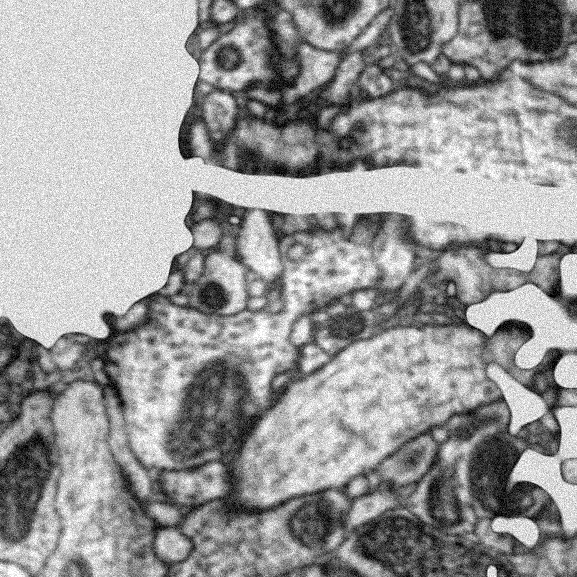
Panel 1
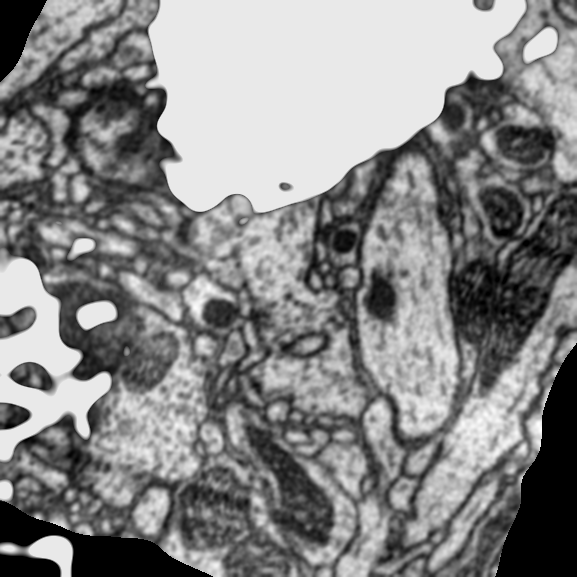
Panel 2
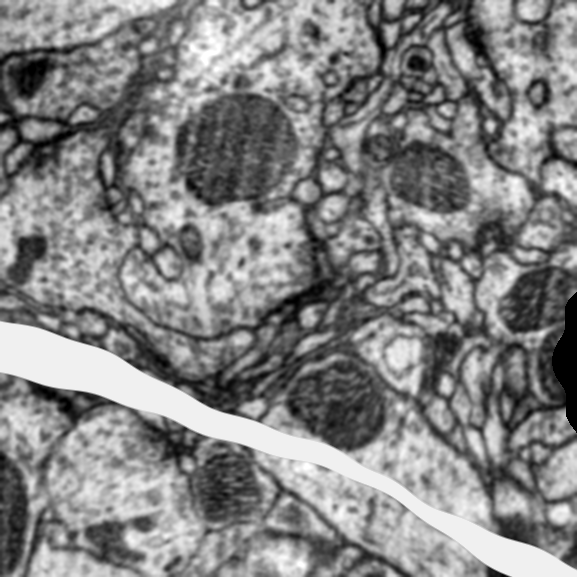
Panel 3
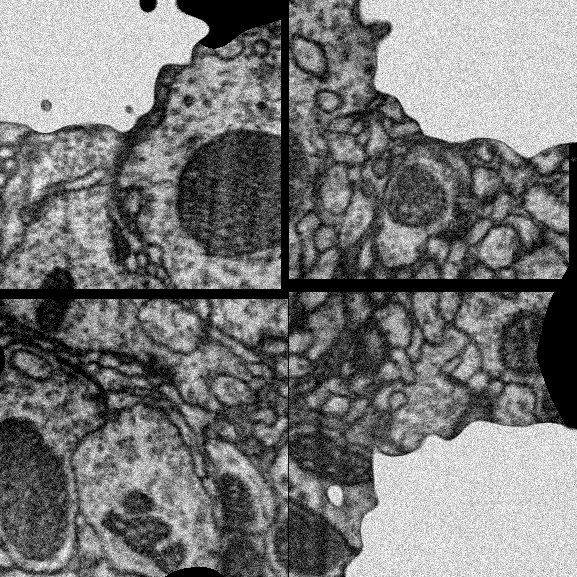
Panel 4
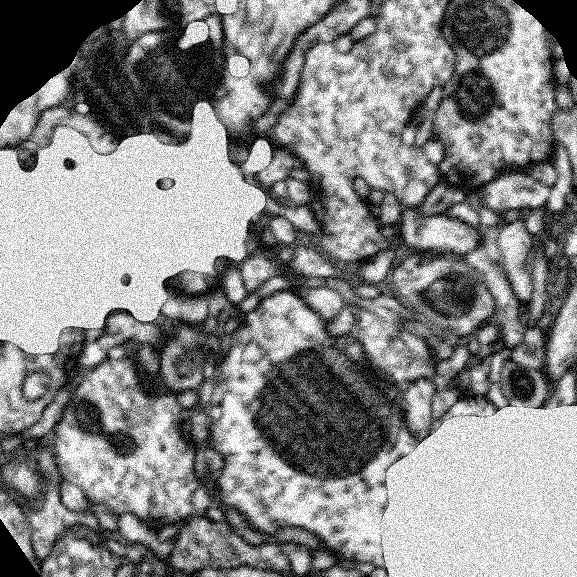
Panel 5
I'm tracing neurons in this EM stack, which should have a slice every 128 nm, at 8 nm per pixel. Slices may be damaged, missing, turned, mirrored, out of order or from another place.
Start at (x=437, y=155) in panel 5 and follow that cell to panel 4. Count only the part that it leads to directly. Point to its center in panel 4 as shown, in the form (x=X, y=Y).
(x=471, y=359)

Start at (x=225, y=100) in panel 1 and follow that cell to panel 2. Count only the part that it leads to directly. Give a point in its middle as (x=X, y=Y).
(x=135, y=287)

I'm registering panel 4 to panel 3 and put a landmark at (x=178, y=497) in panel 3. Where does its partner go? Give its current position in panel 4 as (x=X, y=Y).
(x=192, y=511)

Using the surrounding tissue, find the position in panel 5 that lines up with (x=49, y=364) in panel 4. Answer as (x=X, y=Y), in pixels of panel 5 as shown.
(x=50, y=374)

